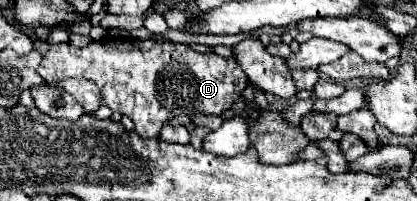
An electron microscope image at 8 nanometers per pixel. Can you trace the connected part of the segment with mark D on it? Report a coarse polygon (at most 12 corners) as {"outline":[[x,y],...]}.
{"outline":[[109,37],[50,45],[46,83],[90,79],[152,139],[222,115],[248,77],[230,57]]}

